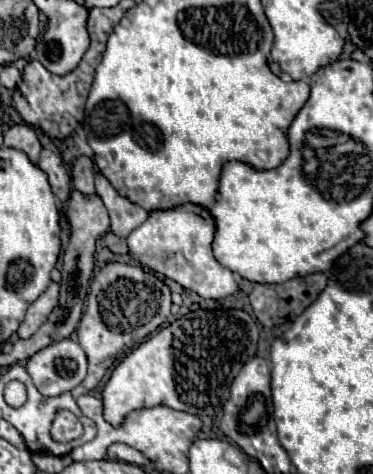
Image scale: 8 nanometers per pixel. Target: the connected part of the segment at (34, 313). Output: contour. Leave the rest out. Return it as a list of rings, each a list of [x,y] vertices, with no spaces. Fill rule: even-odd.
[[[50,283],[50,287],[34,301],[34,303],[30,303],[30,307],[28,307],[28,313],[26,313],[26,319],[22,321],[22,325],[20,325],[20,329],[18,329],[18,335],[22,337],[22,339],[28,339],[28,337],[32,337],[36,331],[38,331],[38,327],[48,319],[48,315],[50,315],[50,311],[56,307],[56,303],[58,303],[58,283]]]

